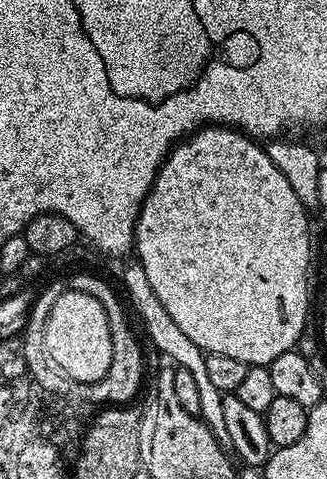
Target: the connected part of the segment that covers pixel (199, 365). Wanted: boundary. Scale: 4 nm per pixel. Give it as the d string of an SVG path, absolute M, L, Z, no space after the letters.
M131 261L131 264L124 269L123 287L127 290L128 296L126 295L126 298L129 303L129 298L131 298L131 303L135 306L133 308L134 314L139 315L141 320L144 321L146 338L151 339L153 345L159 350L160 356L164 360L172 359L172 364L175 367L189 369L189 373L193 373L193 381L197 385L197 393L201 400L198 416L213 433L217 442L225 449L230 448L229 432L227 432L225 426L224 392L218 391L213 386L212 379L209 378L209 369L205 365L207 355L193 341L189 341L189 337L185 337L185 333L181 333L177 321L173 321L173 317L169 317L165 305L161 305L161 301L157 301L157 293L153 293L153 285L149 285L149 277L145 277L145 269L137 261Z

